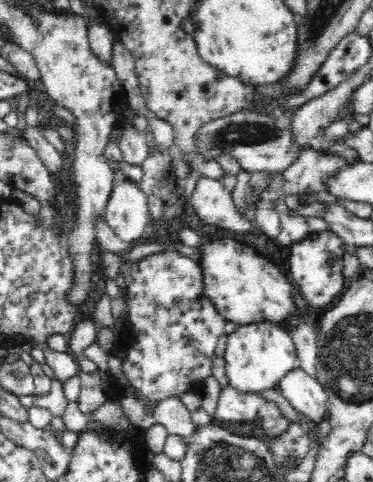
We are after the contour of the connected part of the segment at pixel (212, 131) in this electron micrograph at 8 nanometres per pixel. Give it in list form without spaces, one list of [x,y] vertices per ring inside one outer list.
[[[236,111],[235,113],[211,120],[197,130],[195,145],[199,148],[203,160],[210,161],[217,154],[230,154],[235,158],[244,171],[260,172],[264,170],[267,174],[284,172],[300,155],[304,149],[313,149],[309,144],[295,142],[291,124],[293,123],[292,113],[264,114],[252,113],[250,111]]]

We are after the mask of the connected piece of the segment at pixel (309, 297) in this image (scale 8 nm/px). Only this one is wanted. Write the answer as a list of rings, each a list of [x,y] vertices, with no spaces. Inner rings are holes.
[[[333,231],[310,233],[290,248],[288,266],[293,282],[299,288],[304,300],[317,314],[324,312],[340,298],[346,289],[348,278],[343,273],[344,241]]]

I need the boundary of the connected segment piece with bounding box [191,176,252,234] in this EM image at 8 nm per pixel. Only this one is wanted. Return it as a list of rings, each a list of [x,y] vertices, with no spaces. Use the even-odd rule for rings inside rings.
[[[202,176],[192,191],[191,204],[195,213],[209,225],[247,234],[252,224],[234,204],[232,192],[220,179]]]

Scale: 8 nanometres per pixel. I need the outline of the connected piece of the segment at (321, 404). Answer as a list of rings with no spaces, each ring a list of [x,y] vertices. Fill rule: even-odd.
[[[304,369],[291,370],[281,378],[277,390],[296,411],[306,415],[313,424],[327,419],[329,395],[318,379]]]

